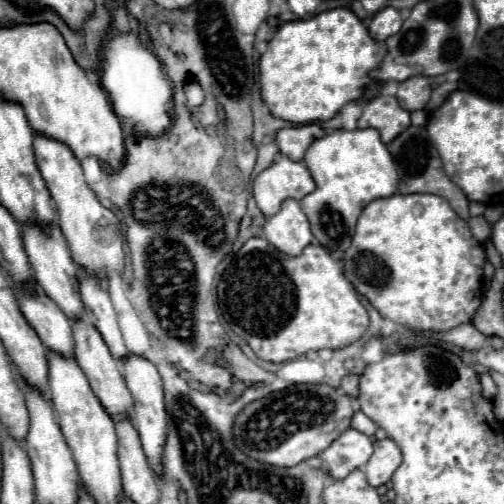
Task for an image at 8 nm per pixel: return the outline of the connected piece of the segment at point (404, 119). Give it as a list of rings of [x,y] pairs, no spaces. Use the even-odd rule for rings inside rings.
[[[375,97],[371,99],[365,109],[363,115],[359,119],[359,127],[373,127],[379,131],[381,141],[389,143],[393,141],[401,131],[405,131],[411,125],[409,121],[409,111],[405,111],[397,97]]]

